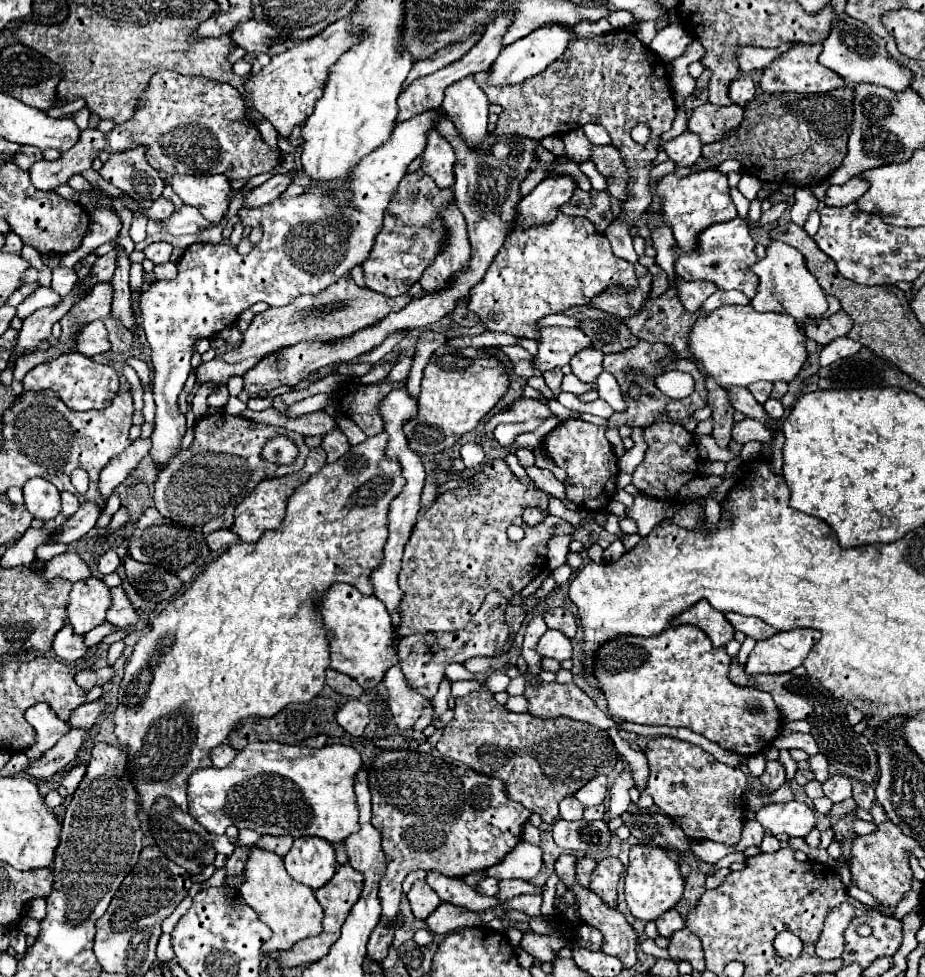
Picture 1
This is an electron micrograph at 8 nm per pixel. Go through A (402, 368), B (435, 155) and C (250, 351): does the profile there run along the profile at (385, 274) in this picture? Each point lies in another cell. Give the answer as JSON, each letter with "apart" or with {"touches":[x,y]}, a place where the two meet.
{"A":"apart","B":{"touches":[433,180]},"C":{"touches":[384,294]}}

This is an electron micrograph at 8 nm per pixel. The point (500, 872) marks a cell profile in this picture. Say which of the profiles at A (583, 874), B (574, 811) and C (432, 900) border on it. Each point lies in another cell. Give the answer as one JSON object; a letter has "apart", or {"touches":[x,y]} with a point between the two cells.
{"A":"apart","B":"apart","C":"apart"}

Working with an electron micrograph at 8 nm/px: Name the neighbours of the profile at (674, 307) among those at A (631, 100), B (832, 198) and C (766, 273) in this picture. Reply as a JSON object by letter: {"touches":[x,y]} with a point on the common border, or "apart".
{"A":{"touches":[638,310]},"B":"apart","C":"apart"}

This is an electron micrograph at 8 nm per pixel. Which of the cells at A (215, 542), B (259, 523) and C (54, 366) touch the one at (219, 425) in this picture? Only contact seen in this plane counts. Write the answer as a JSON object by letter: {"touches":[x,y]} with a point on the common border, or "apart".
{"A":{"touches":[217,530]},"B":{"touches":[264,480]},"C":"apart"}

